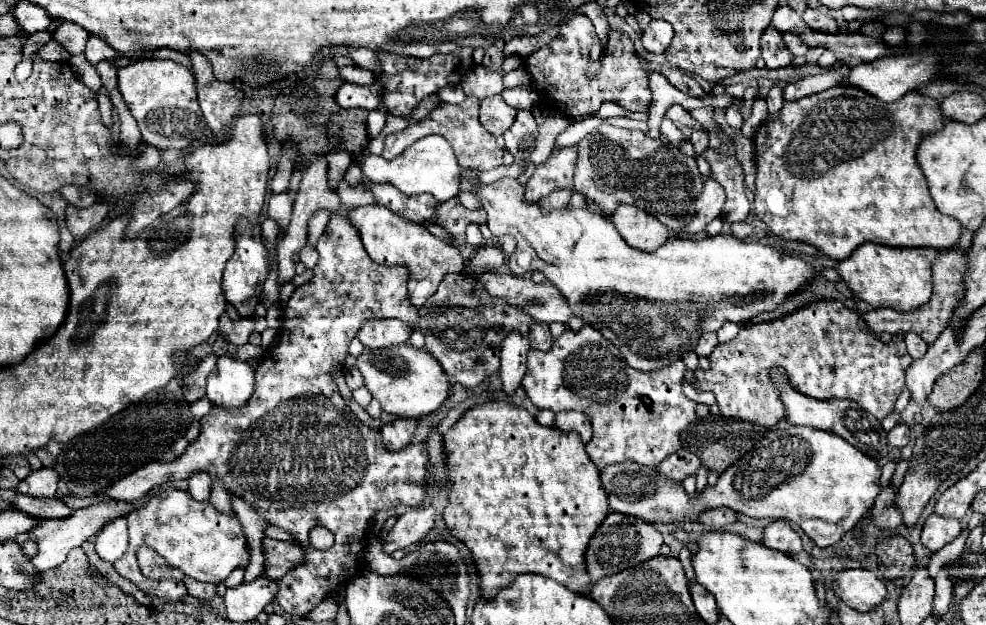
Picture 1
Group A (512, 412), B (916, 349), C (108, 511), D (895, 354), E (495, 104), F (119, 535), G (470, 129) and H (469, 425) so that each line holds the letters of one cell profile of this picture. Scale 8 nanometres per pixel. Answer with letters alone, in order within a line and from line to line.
A H
B
C
D
E
F
G

